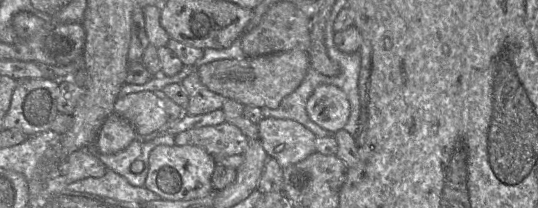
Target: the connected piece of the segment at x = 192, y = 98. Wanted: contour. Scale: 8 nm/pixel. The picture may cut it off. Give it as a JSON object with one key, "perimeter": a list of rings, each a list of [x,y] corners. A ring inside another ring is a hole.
{"perimeter":[[[197,69],[185,70],[182,86],[186,90],[189,102],[186,113],[200,115],[222,109],[226,98],[209,90],[201,81]]]}

